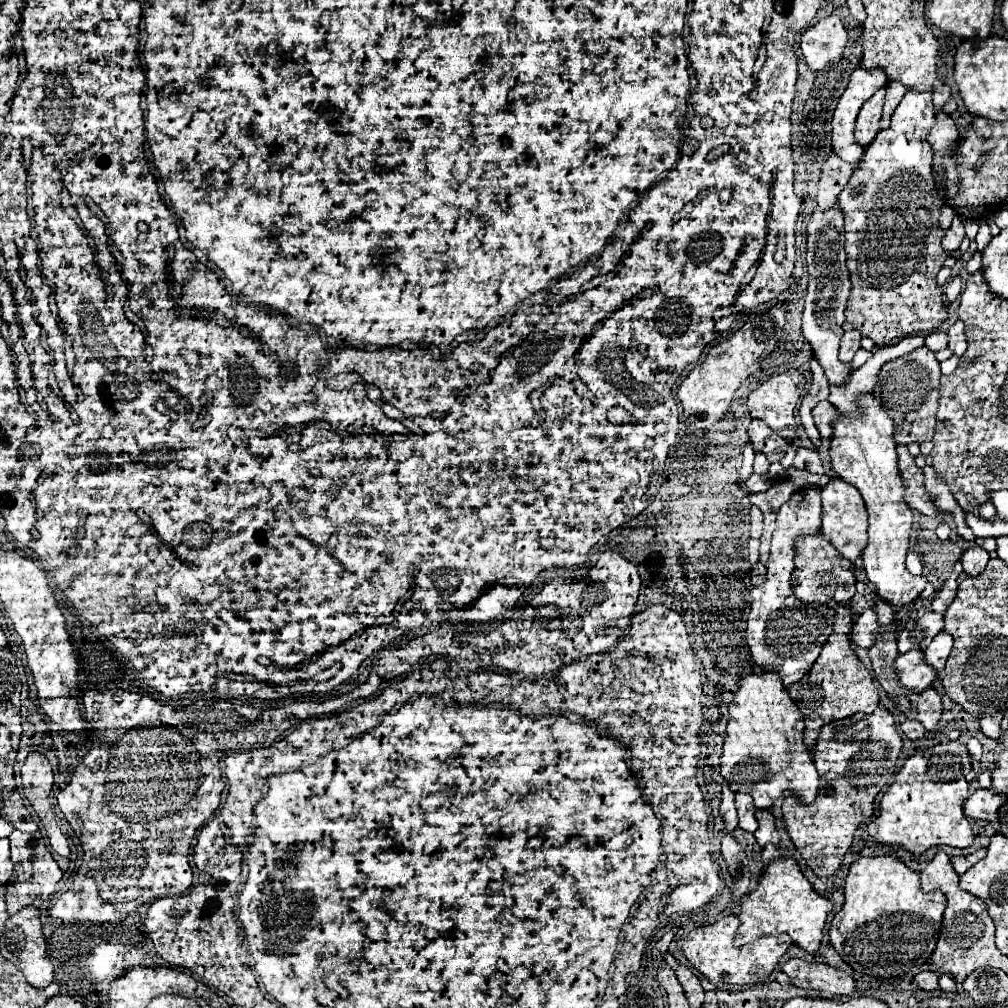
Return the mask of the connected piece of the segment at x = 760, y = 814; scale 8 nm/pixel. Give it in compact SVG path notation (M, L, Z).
M758 810L758 812L756 812L756 820L758 820L758 824L760 824L760 828L754 832L758 844L760 844L760 846L778 844L778 830L776 830L774 816L772 816L768 810Z

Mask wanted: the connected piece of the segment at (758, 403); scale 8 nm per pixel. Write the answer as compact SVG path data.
M794 368L768 378L748 396L750 416L764 420L776 434L792 440L796 436L794 410L802 396L804 384L804 374Z

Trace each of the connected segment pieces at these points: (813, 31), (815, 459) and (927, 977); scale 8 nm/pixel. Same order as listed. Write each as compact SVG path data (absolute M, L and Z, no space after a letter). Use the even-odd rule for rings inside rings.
M838 16L822 18L818 24L802 34L802 54L812 70L822 70L828 62L844 52L848 42L848 32Z
M798 448L798 450L796 450L794 466L796 466L796 468L804 468L804 470L810 470L810 472L818 472L818 474L824 474L824 468L822 468L822 460L820 460L818 452L816 452L816 450L810 450L810 448Z
M920 972L914 980L922 990L936 990L938 988L938 978L940 978L938 972Z

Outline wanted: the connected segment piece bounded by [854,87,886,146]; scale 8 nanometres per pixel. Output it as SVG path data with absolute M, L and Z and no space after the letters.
M886 88L878 90L870 100L864 102L858 120L856 120L856 128L854 128L854 138L860 146L868 146L874 136L880 130L880 118L882 118L882 106L884 106L886 96Z

